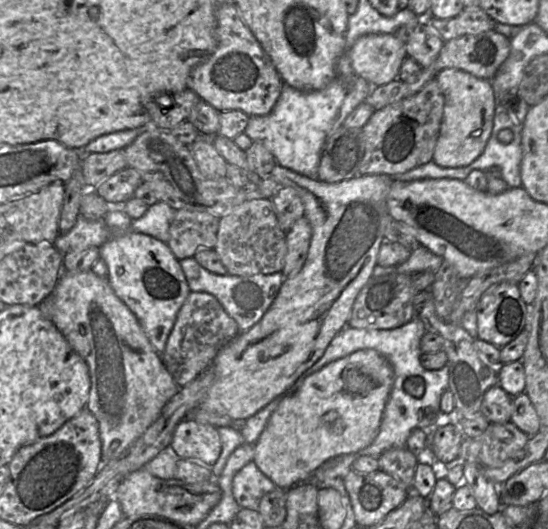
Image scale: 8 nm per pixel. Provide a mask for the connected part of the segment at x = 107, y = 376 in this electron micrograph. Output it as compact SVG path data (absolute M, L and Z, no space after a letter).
M63 269L52 298L52 322L88 366L91 385L85 408L98 422L103 464L119 458L129 450L159 418L179 387L163 364L161 353L156 353L138 319L116 296L107 278L101 278L91 270L70 273Z

